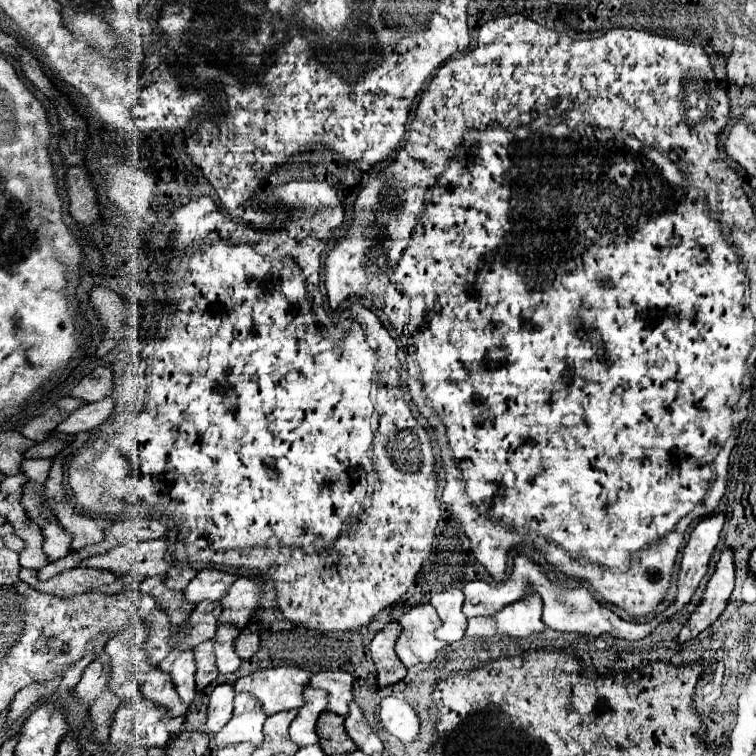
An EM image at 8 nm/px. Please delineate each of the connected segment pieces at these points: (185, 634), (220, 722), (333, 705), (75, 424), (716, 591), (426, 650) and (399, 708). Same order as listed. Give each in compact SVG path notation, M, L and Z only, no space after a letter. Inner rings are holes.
M199 602L185 624L181 624L179 630L171 634L171 648L183 652L199 646L205 640L211 640L217 628L217 610L221 610L219 602Z
M217 684L209 696L207 706L207 732L217 732L229 722L233 712L233 686L231 684Z
M319 672L313 674L313 678L309 680L311 688L321 688L329 694L327 710L339 716L347 714L347 702L353 698L351 684L353 684L353 676L349 672Z
M105 398L93 404L85 404L71 412L63 422L57 424L57 430L63 434L77 434L77 432L87 432L105 422L105 418L113 412L113 400Z
M725 548L721 552L721 558L717 562L717 568L713 576L707 582L707 588L703 592L701 604L695 608L695 612L689 616L685 626L679 632L679 642L695 638L701 630L705 630L717 616L723 612L729 594L733 590L735 582L735 564L733 564L733 548Z
M431 604L413 606L399 618L401 634L395 642L395 652L405 668L419 662L435 660L441 650L441 642L433 636L433 630L441 624L435 608Z
M387 696L381 700L379 712L383 728L397 736L401 742L411 742L419 734L419 720L413 716L413 708L395 696Z

